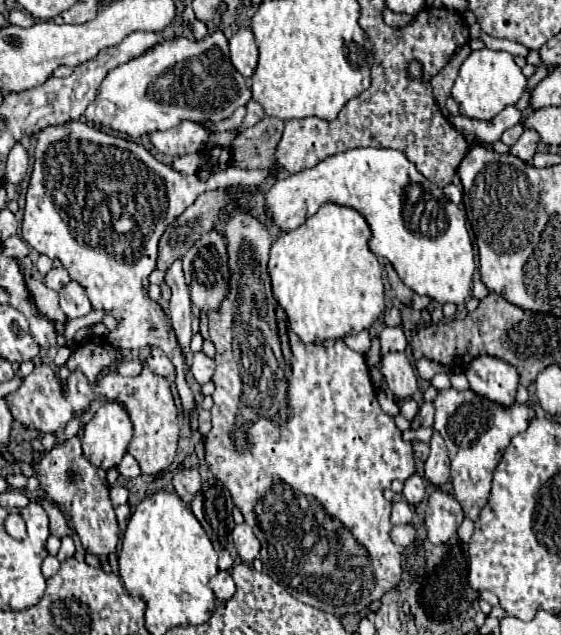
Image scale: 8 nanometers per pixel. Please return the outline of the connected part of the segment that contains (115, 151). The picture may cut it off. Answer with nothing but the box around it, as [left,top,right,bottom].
[22,122,272,416]

